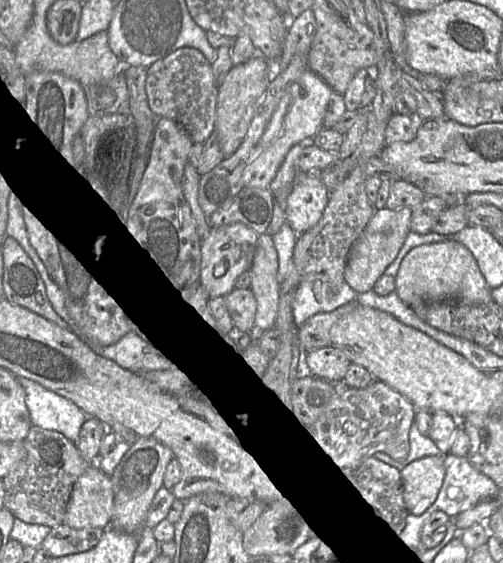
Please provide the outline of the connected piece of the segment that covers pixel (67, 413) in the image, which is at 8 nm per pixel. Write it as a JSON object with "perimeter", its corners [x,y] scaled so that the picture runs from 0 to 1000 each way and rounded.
{"perimeter":[[[34,670],[50,693],[50,712],[68,758],[121,769],[151,789],[159,762],[175,739],[145,714],[99,694],[78,680]]]}

